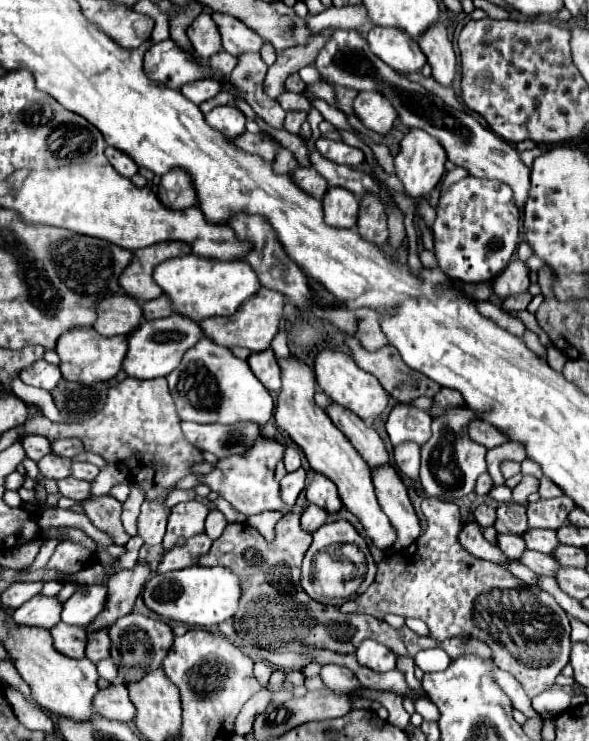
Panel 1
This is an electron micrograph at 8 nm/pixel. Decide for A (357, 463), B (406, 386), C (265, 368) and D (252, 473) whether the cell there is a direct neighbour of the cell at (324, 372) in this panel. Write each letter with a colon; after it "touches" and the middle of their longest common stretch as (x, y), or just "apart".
A: touches (315, 378)
B: touches (369, 372)
C: apart
D: apart

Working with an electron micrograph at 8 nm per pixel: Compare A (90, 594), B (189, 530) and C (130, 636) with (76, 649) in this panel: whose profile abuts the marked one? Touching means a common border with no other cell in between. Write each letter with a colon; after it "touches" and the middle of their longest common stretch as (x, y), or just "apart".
A: touches (73, 624)
B: apart
C: apart

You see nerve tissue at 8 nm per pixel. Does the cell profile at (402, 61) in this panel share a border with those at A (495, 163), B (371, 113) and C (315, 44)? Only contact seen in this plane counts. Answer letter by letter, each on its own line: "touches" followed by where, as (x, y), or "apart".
A: touches (380, 58)
B: apart
C: apart

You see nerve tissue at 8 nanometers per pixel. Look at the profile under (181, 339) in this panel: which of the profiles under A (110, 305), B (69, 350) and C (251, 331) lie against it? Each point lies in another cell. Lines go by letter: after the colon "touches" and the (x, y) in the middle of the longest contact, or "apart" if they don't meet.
A: touches (136, 327)
B: touches (126, 352)
C: touches (201, 328)

